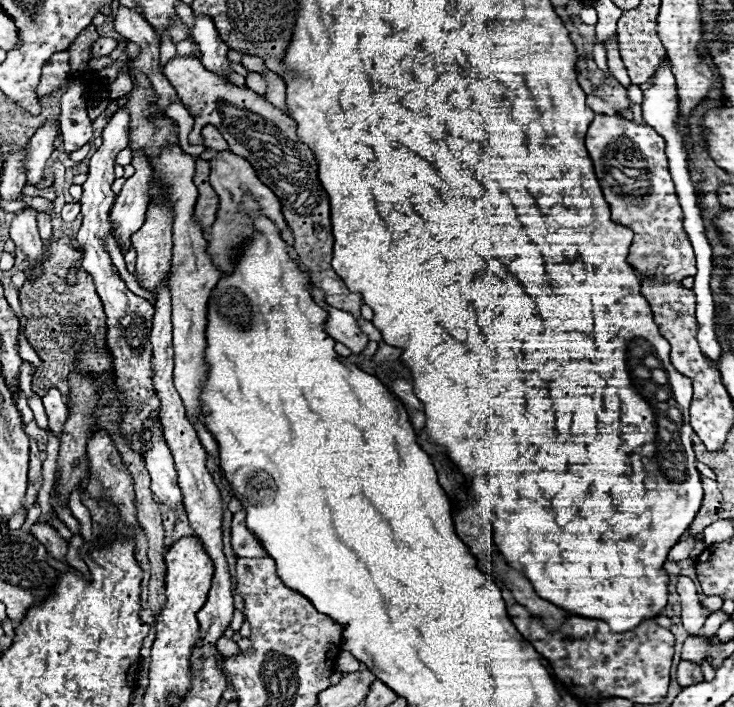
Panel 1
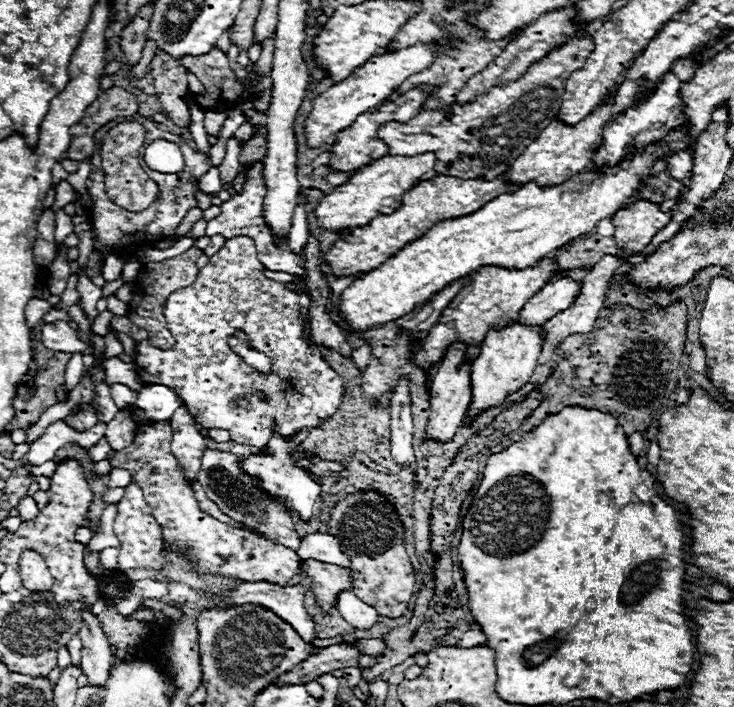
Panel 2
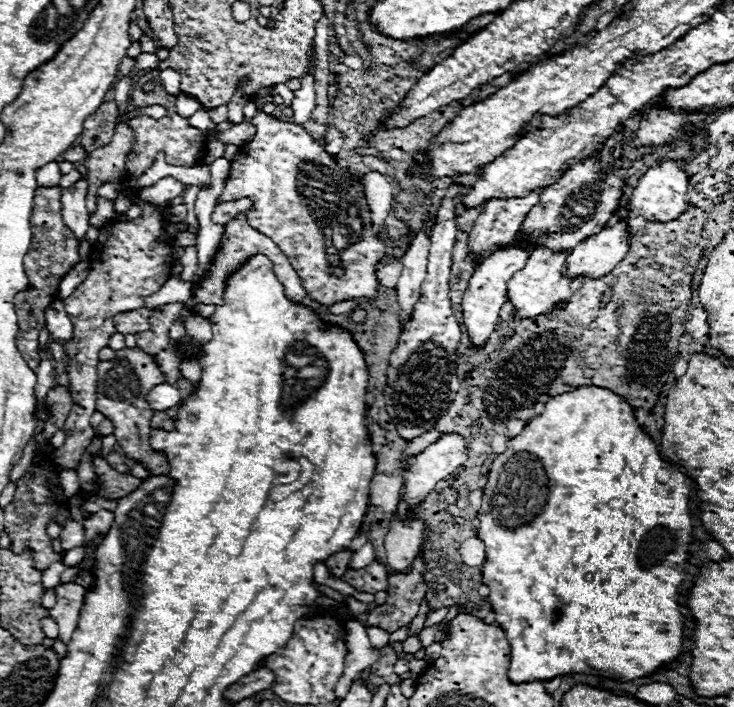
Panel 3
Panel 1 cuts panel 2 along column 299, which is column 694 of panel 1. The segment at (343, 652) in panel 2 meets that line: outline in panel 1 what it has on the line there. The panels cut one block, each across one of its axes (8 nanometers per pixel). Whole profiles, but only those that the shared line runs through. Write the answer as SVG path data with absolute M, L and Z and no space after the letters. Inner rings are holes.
M680 662L678 670L676 670L676 680L678 684L684 688L684 686L690 686L694 682L702 682L702 670L698 664L692 664L692 662Z

